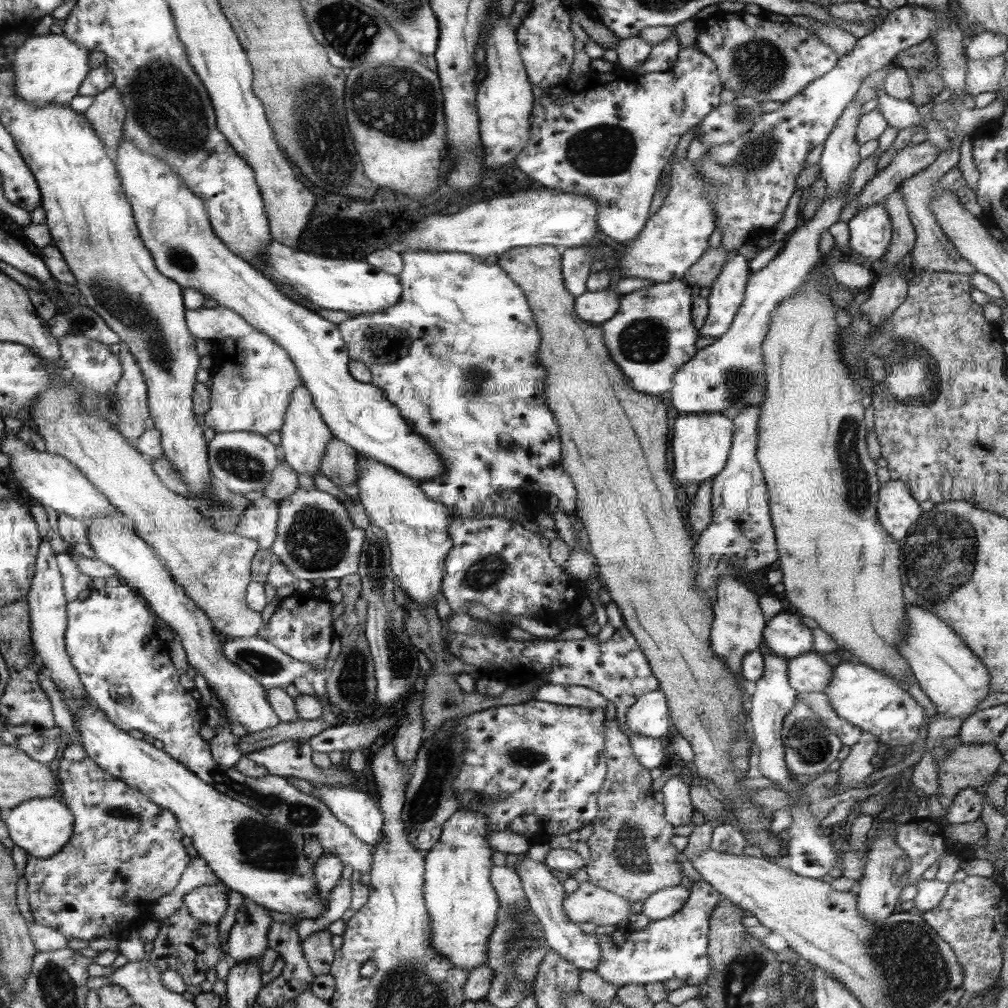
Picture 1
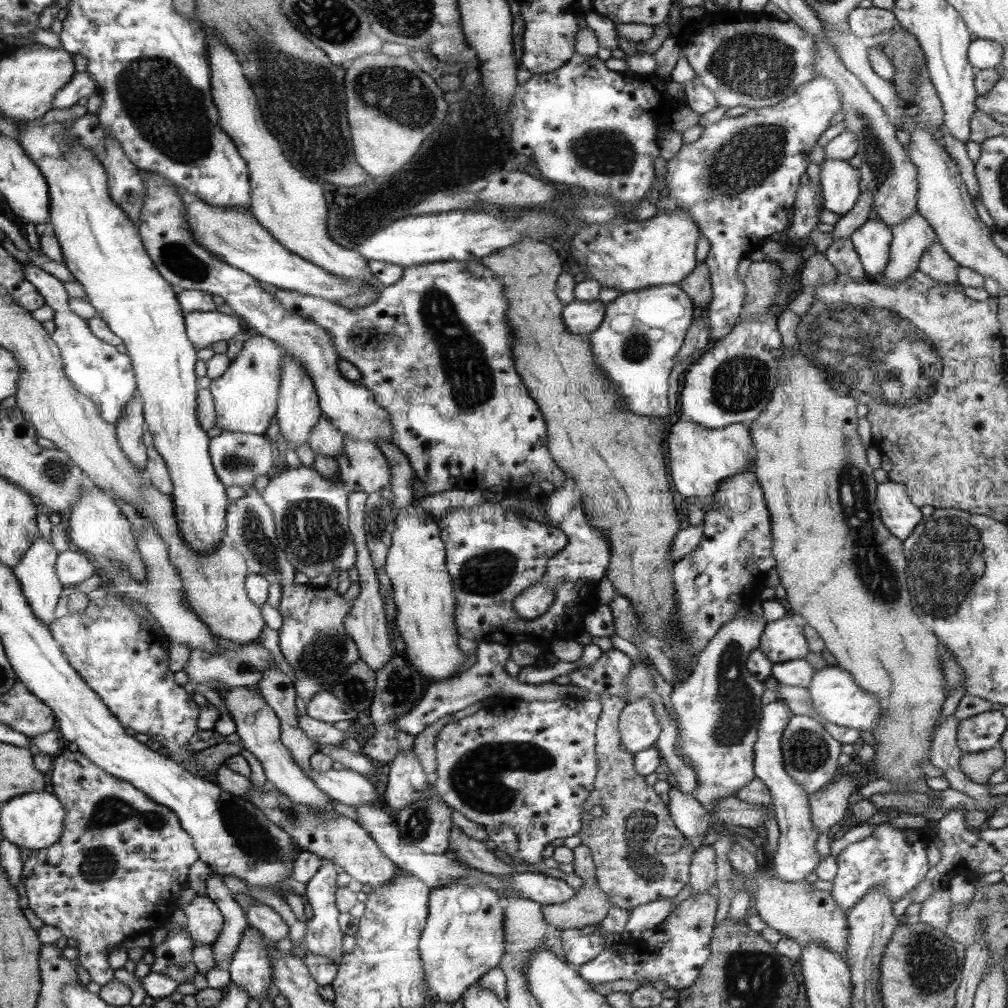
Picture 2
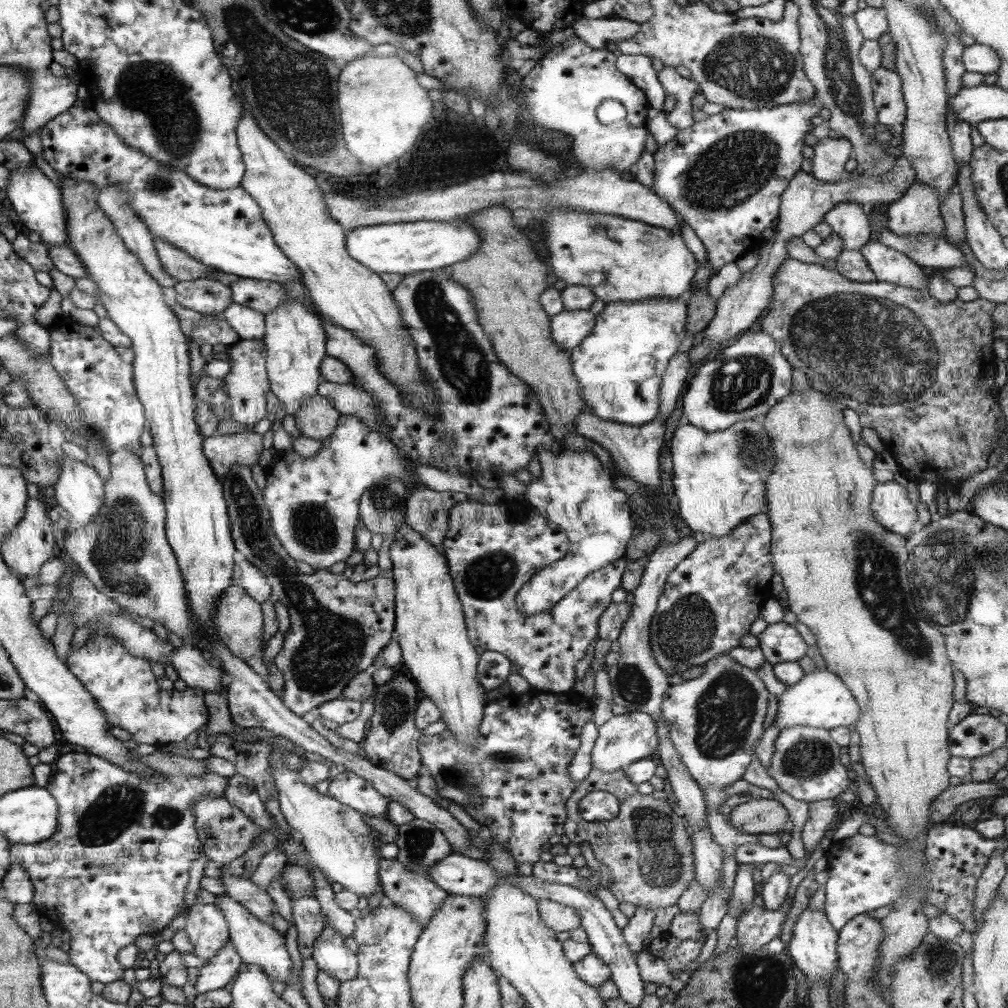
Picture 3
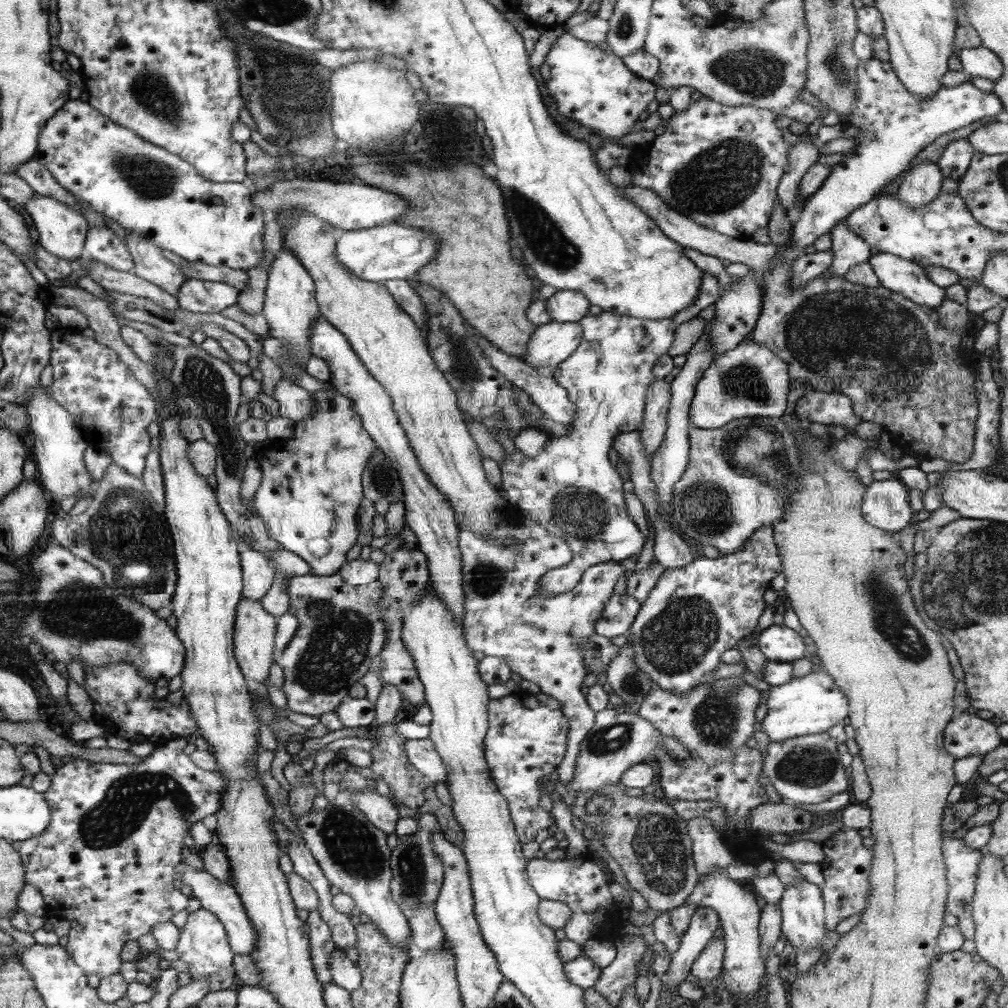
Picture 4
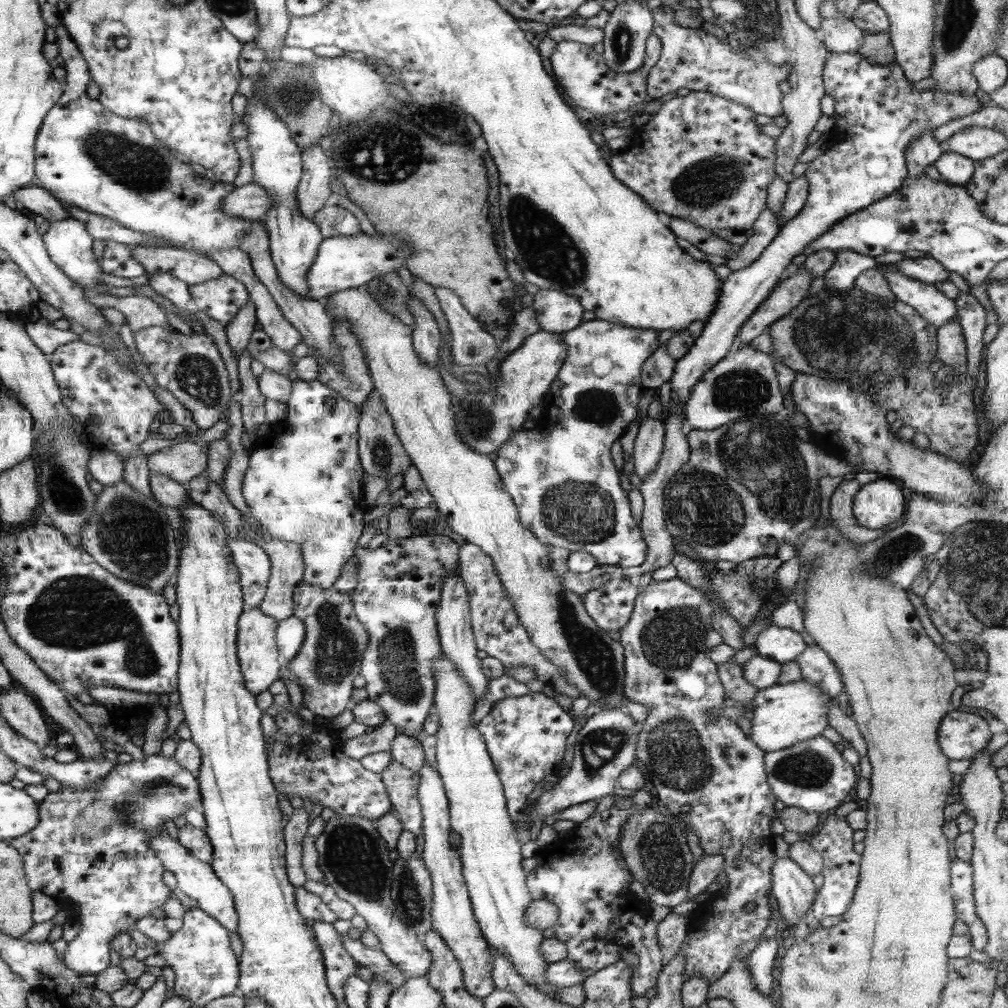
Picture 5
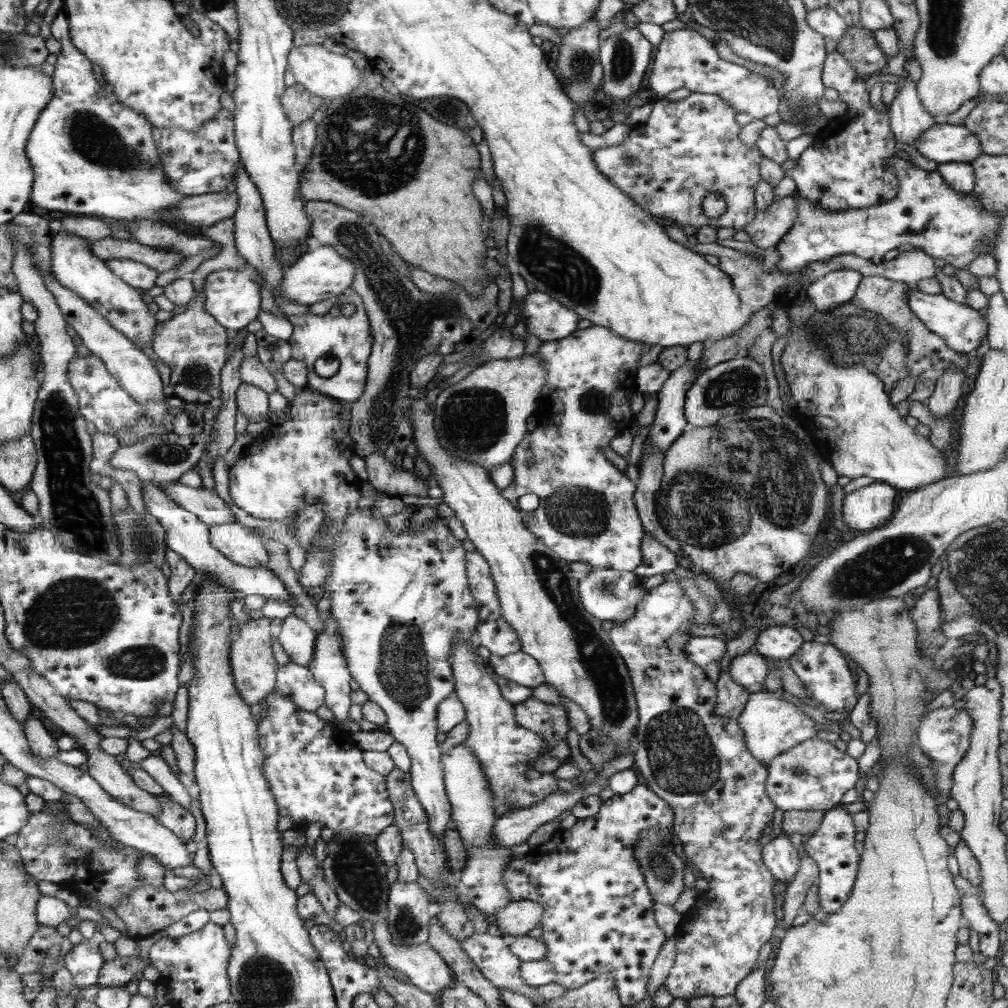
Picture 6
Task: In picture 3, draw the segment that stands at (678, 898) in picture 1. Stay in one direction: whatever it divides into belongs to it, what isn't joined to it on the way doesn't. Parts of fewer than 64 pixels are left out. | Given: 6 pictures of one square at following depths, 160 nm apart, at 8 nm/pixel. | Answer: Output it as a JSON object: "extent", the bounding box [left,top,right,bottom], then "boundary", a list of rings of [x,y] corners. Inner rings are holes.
{"extent":[622,907,655,955],"boundary":[[[638,907],[629,910],[629,922],[627,926],[622,928],[626,946],[639,955],[640,951],[644,951],[643,941],[648,937],[652,927],[654,926],[655,909],[644,909]]]}

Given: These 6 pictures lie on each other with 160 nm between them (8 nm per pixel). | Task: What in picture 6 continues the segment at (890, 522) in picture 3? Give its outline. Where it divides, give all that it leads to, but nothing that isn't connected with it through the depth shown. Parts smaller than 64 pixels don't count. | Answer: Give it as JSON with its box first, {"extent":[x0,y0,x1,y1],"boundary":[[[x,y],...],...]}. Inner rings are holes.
{"extent":[843,483,900,532],"boundary":[[[888,483],[872,484],[846,494],[843,499],[843,522],[860,532],[882,529],[892,516],[900,491]]]}

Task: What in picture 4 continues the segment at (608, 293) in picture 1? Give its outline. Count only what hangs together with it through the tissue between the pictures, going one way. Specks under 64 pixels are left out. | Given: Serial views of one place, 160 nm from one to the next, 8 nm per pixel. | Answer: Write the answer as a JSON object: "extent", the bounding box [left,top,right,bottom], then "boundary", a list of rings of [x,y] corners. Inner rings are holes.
{"extent":[521,320,581,370],"boundary":[[[551,320],[536,327],[521,359],[533,369],[550,370],[564,362],[578,348],[581,340],[579,322]]]}

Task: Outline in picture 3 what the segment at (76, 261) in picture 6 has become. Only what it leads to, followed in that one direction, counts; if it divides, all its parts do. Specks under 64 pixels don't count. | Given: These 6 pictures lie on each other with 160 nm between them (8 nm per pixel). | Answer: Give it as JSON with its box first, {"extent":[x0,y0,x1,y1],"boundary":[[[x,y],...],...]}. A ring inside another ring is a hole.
{"extent":[6,167,69,245],"boundary":[[[38,167],[31,169],[12,169],[9,172],[10,182],[6,194],[16,210],[26,232],[37,232],[43,243],[69,245],[68,211],[64,205],[61,190]]]}

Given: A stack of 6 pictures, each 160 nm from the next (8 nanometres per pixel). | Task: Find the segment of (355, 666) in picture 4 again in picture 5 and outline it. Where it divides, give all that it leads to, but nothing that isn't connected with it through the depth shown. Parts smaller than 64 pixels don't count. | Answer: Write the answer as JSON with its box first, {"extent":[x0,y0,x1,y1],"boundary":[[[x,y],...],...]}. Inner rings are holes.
{"extent":[285,581,369,720],"boundary":[[[301,581],[293,592],[293,615],[305,624],[305,635],[294,660],[285,663],[288,669],[297,676],[297,682],[303,692],[303,705],[310,712],[332,720],[351,709],[356,703],[353,700],[353,680],[360,674],[363,652],[367,649],[369,636],[362,621],[358,620],[354,610],[353,597],[349,593],[339,592],[336,588],[324,588]]]}

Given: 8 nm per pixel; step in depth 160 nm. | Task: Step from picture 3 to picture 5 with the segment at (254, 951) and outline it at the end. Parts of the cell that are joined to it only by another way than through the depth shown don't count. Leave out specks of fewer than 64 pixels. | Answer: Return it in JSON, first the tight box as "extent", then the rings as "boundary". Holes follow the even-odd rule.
{"extent":[149,827,238,933],"boundary":[[[163,827],[158,828],[159,832],[149,838],[157,856],[161,857],[162,865],[166,871],[172,872],[178,881],[178,890],[197,901],[197,908],[214,917],[229,933],[237,933],[238,916],[234,908],[234,898],[228,886],[214,874],[212,865],[208,865],[196,858],[187,848],[184,848],[178,841],[172,839]]]}

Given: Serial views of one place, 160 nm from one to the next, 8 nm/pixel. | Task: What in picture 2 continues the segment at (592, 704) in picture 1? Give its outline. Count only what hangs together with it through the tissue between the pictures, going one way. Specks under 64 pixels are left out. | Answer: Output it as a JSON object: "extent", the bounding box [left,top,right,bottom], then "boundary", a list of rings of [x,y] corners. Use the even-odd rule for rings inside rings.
{"extent":[398,643,584,735],"boundary":[[[478,643],[476,664],[461,673],[458,678],[449,678],[438,682],[427,682],[426,691],[421,701],[410,712],[404,713],[398,720],[398,727],[408,734],[417,735],[422,729],[446,715],[452,715],[458,710],[464,710],[476,702],[484,701],[495,694],[522,700],[558,700],[559,698],[584,699],[584,689],[574,685],[562,685],[555,682],[529,684],[520,682],[518,676],[511,676],[506,671],[511,647],[500,643]]]}

